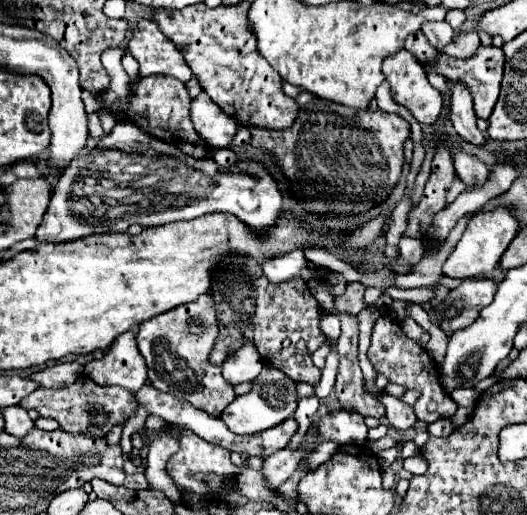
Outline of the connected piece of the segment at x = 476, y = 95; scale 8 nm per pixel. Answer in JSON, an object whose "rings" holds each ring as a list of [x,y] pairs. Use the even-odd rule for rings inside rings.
{"rings":[[[483,46],[479,48],[479,56],[473,56],[471,60],[455,60],[451,56],[439,56],[435,66],[443,66],[445,78],[453,82],[461,80],[467,84],[475,102],[475,114],[487,120],[499,98],[503,62],[505,56],[501,48]]]}

